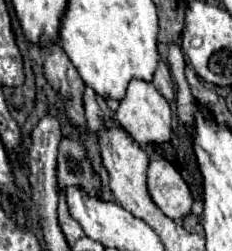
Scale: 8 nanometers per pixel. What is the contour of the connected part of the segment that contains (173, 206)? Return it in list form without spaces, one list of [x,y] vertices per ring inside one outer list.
[[[167,159],[149,163],[147,185],[153,201],[161,207],[167,217],[181,219],[191,213],[191,191],[179,171]]]

